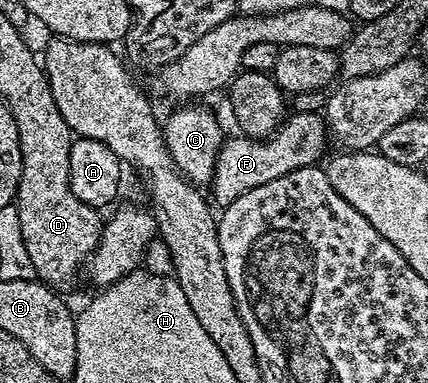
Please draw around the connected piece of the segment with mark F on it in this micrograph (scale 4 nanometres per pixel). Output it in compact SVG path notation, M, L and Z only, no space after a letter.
M290 112L270 137L236 136L230 141L229 138L222 140L221 150L213 168L212 200L214 202L217 200L218 206L221 207L235 203L239 195L255 187L263 187L263 183L271 183L271 179L279 179L279 175L287 175L308 165L317 165L326 156L327 126L320 112L309 114Z

